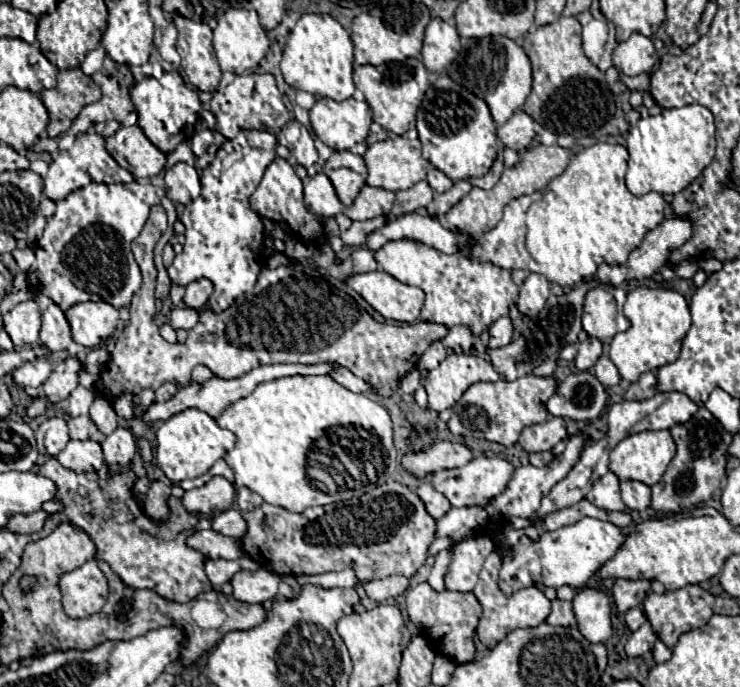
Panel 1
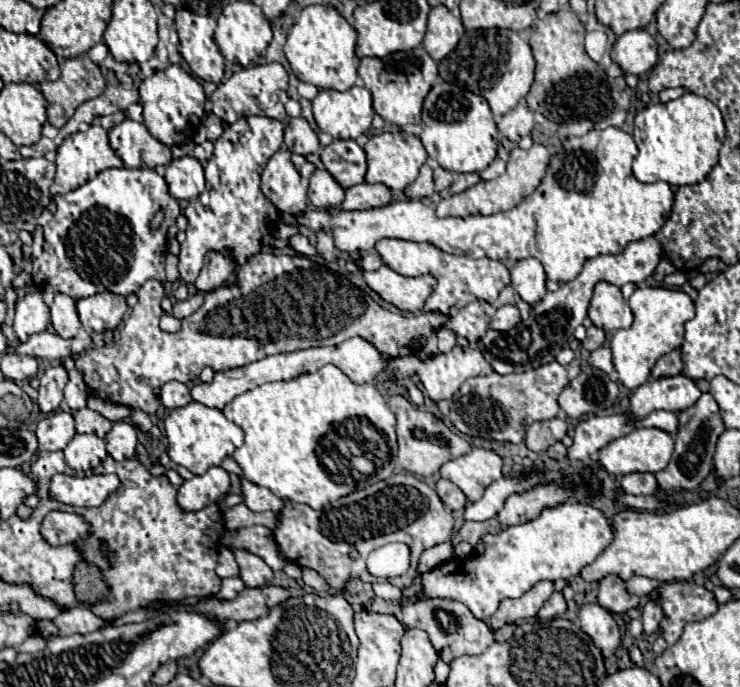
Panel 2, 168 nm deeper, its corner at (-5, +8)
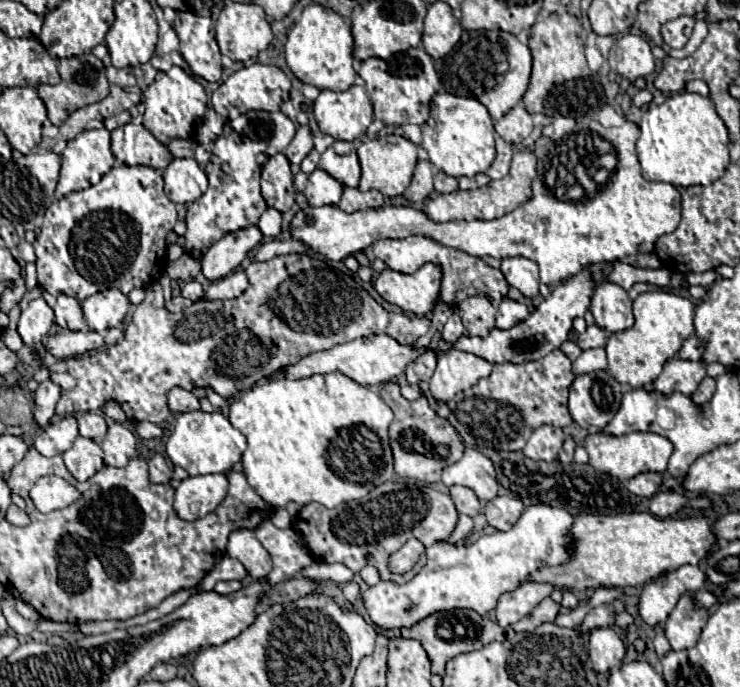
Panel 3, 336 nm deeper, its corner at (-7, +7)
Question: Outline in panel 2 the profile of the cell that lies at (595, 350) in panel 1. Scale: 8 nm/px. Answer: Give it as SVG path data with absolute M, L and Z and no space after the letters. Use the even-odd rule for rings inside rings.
M595 325L587 327L587 337L583 339L583 347L585 347L587 351L593 351L593 349L601 347L603 341L605 341L605 333L603 333L603 329L599 329L599 327L595 327Z

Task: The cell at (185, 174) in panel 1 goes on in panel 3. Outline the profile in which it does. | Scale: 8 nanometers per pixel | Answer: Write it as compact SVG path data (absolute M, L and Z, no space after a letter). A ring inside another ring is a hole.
M175 158L165 168L165 192L173 202L187 204L207 190L207 174L195 158Z

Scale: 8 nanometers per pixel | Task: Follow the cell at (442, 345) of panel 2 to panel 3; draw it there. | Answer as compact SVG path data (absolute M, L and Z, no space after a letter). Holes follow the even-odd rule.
M453 314L453 316L449 316L449 320L445 322L445 328L443 328L441 338L443 338L447 344L453 344L453 342L457 342L457 340L463 336L463 332L465 332L465 328L463 328L463 324L461 324L461 318L459 318L457 314Z

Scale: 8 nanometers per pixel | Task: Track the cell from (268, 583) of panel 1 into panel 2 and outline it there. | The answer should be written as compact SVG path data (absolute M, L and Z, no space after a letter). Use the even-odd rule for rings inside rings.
M231 547L231 551L235 555L235 561L241 567L241 579L247 587L263 587L273 579L271 567L259 555L235 547Z

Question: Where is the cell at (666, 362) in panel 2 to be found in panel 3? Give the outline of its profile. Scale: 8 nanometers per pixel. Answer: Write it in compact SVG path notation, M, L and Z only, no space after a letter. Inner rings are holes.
M693 334L693 336L689 336L689 338L683 342L681 350L677 352L677 358L697 362L697 360L701 360L701 354L703 354L703 344L701 344L701 340Z

